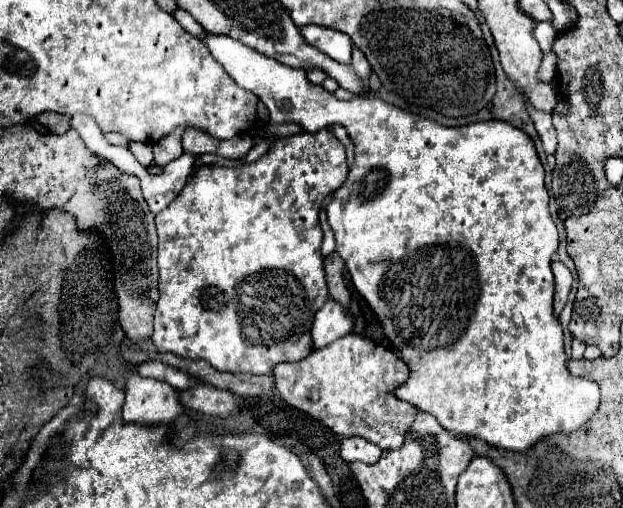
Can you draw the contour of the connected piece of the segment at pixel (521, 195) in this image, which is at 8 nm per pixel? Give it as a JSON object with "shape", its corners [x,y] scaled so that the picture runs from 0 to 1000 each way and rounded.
{"shape":[[[334,65],[334,73],[324,81],[337,96],[337,104],[343,104],[347,120],[369,144],[369,152],[376,152],[376,159],[385,171],[404,179],[430,211],[437,242],[472,238],[485,246],[488,258],[498,258],[498,262],[514,258],[517,246],[523,250],[523,246],[546,242],[549,250],[555,250],[568,281],[571,309],[562,329],[559,352],[543,376],[536,376],[533,396],[523,407],[523,419],[539,463],[539,482],[543,482],[539,498],[552,510],[568,569],[587,589],[587,596],[600,612],[626,683],[658,722],[658,742],[652,746],[645,762],[632,770],[645,789],[661,793],[671,809],[693,813],[713,844],[732,856],[767,860],[793,880],[806,880],[819,888],[844,888],[851,884],[851,876],[857,876],[867,860],[876,860],[876,856],[925,848],[957,813],[963,793],[963,766],[953,750],[915,738],[909,722],[912,707],[905,695],[902,644],[886,616],[889,541],[886,541],[883,518],[886,518],[886,502],[896,490],[896,451],[880,415],[873,329],[860,305],[854,274],[841,258],[828,254],[825,246],[812,238],[774,238],[774,242],[754,242],[745,250],[709,250],[700,238],[661,226],[648,215],[616,203],[607,191],[571,191],[565,199],[546,199],[536,191],[536,183],[526,183],[517,167],[494,163],[485,136],[469,136],[453,124],[440,124],[440,116],[417,108],[414,100],[376,81],[372,73]]]}

